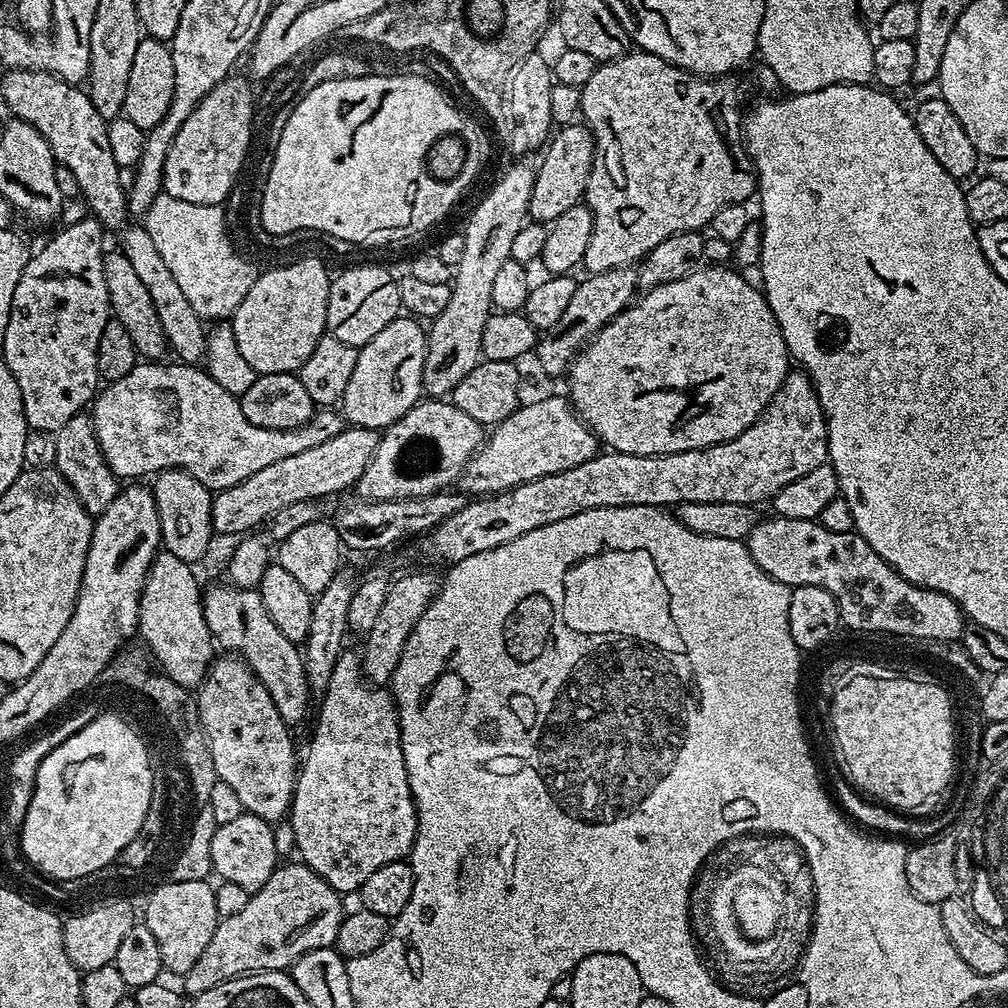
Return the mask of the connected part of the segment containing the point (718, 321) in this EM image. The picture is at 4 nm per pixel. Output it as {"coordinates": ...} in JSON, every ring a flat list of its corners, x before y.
{"coordinates":[[704,267,699,269,699,272,701,271,700,280,702,283,708,284,708,292,676,292,679,288,687,286,688,282,690,282,688,276,682,276,677,280,667,280,662,285,663,290,645,291,641,300,639,297,635,302,629,304,624,311,617,313,608,324,605,324,584,345,582,351,573,359,567,369,566,377,568,376,569,392,567,392,567,395,570,397,572,407,576,409,580,419,595,432,596,439,607,445,611,451,638,454,639,456,661,456,671,452,708,448,711,444,721,444,727,440,738,438,738,434,742,434,742,430,746,430,760,416,764,408,774,398,778,386,788,377,790,371,788,347,782,338,782,330,766,302,763,291,755,283,752,285,746,277,739,276,739,274,744,274,737,271,735,267]]}

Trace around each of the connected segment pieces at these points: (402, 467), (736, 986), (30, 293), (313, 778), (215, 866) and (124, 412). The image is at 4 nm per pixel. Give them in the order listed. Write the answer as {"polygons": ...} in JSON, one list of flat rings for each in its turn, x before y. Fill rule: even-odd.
{"polygons":[[[444,398,421,399,405,416,398,418,398,422,383,429,382,435,376,441,376,453,372,455,366,470,356,481,355,491,360,491,359,495,365,500,401,500,414,496,433,496,457,481,460,471,468,465,468,459,481,443,482,425,470,418,470,414,458,410,455,404]],[[746,828,745,831,732,833,724,836,722,840,712,844,712,848,700,857,696,868,689,876,688,888,685,893,685,929,688,931,689,943,696,955,696,961,700,968,704,969,705,976,717,984,717,988,726,992,729,996,735,996,737,1000,754,1002,754,996,774,996,778,990,786,988,794,980,804,982,804,996,806,996,806,980,804,969,806,968,806,952,811,949,812,940,796,940,794,928,802,930,806,926,806,904,808,904,808,886,810,886,810,870,808,865,802,864,802,870,784,870,782,860,770,860,766,856,766,848,774,842,786,842,794,848,794,854,800,860,806,862,804,852,807,848,799,844,800,839,793,836,791,832,784,832,783,829,774,828],[740,868,760,868,760,872,768,872,776,884,780,884,780,892,784,892,784,908,780,908,780,916,784,916,784,928,780,928,780,940,776,940,776,948,768,952,768,956,756,956,756,960,740,960,740,957,733,957,728,948,724,948,724,940,720,940,720,932,716,932,716,916,712,916,712,900,716,900,716,888,732,876,732,872,740,872],[794,900,800,900,804,906,804,924,796,924,796,906]],[[87,218,88,220,76,220,73,224,68,224,53,240,48,240,44,244,44,248,40,248,37,252,33,251,28,257,28,264,22,270,22,278,18,278,18,286,14,290,14,298,12,299,12,309,10,310,10,322,6,326,6,338,2,341,2,358,6,362,6,366,10,370,10,374,14,374,14,378,18,382,18,390,22,390,22,406,24,407,24,416,28,420,29,429,40,432,48,432,55,434,66,422,70,422,70,418,76,416,80,408,89,403,97,395,98,381,101,379,99,370,96,369,96,351,99,346,99,338,102,336,103,327,106,326,110,317,110,309,108,306,108,291,106,290,106,278,104,277,104,254,106,245,104,245,105,229,99,220,95,218]],[[341,651,334,670,330,674,330,682,322,694,324,700,320,704,320,717,316,720,316,729,312,732,312,741,308,744,308,753,298,768,296,777,296,790,292,794,292,806,290,809,290,823,296,835,295,851,300,852,299,859,308,867,315,870,323,880,336,892,347,894,355,893,382,866,386,866,395,860,404,860,411,853,412,843,416,837,416,804,412,800,412,791,406,774,406,764,402,758,400,746,400,723,396,717,396,702,392,698,391,691,387,687,377,686,365,679,364,671,360,669,360,657,355,651]],[[243,811,238,818,217,827,210,842,210,856,211,871,216,876,220,875,221,881,234,882,234,886,242,886,242,890,250,894,257,892,278,866,276,833,273,825,258,818,253,812]],[[140,362,134,368,129,370,124,377,111,381,107,386,99,389,98,395,91,401,90,419,94,426,94,434,98,446,104,455,104,461,110,466,110,470,117,478,124,476,132,476,128,478,144,478,149,474,155,474,161,470,169,468,178,468,182,472,189,472,194,478,198,478,198,482,202,482,202,486,206,486,209,490,219,490,229,488,238,482,242,482,246,478,250,478,250,474,258,474,258,470,266,470,266,466,274,466,274,462,278,462,282,458,290,458,294,454,302,454,302,450,310,450,314,446,318,446,322,442,326,442,339,432,344,431,346,421,339,411,334,410,316,410,313,411,312,417,305,424,297,428,263,428,262,426,254,426,254,422,250,422,246,418,246,414,242,414,242,406,239,399,232,396,226,390,222,390,222,386,218,386,218,382,214,382,214,378,210,378,207,371,203,367,185,364,183,362,171,362,172,364,164,364,165,362]]]}

